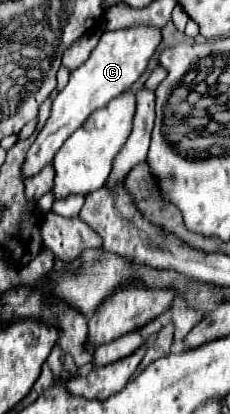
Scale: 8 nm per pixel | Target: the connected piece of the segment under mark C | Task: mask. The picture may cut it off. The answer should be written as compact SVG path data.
M137 26L137 28L123 28L123 30L113 30L113 32L103 32L97 48L91 52L89 60L75 68L69 74L69 82L63 90L53 100L51 114L39 132L37 140L31 144L27 150L27 158L21 166L21 178L33 178L39 174L47 164L53 162L53 156L61 148L61 144L99 108L105 108L113 98L123 94L125 90L131 88L139 80L139 76L145 72L149 58L153 56L155 48L161 42L161 31L149 26Z

